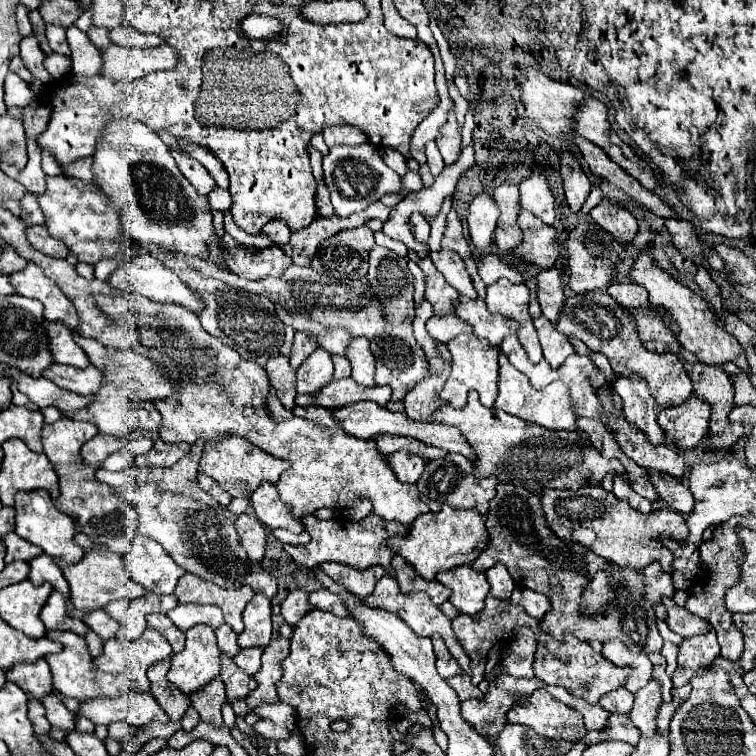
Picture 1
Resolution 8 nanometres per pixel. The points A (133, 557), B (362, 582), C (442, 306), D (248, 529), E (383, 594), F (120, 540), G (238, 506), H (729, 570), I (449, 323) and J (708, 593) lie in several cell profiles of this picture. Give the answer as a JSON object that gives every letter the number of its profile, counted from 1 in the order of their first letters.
{"A":1,"B":2,"C":3,"D":4,"E":5,"F":6,"G":7,"H":8,"I":9,"J":8}

